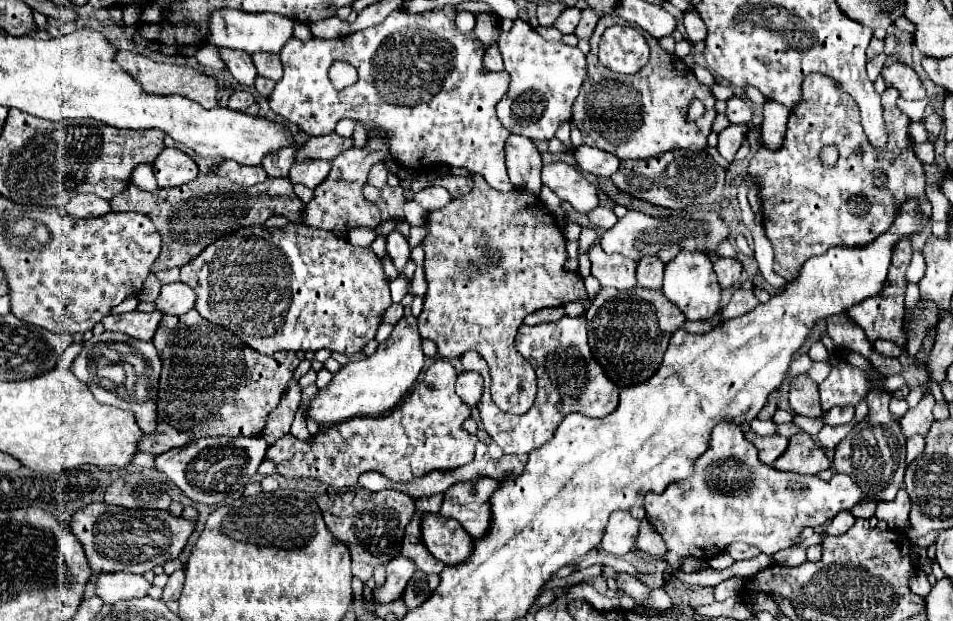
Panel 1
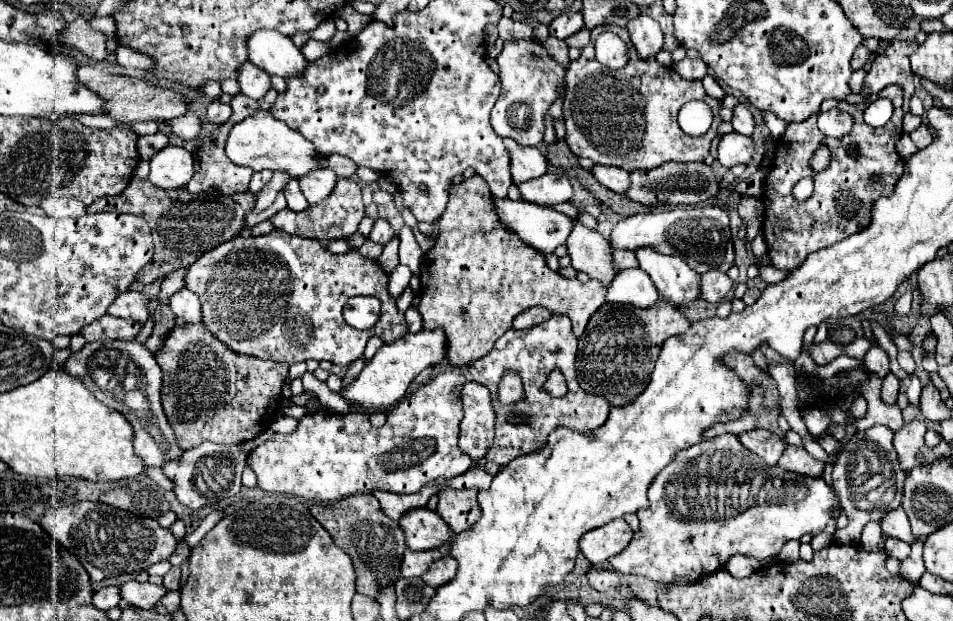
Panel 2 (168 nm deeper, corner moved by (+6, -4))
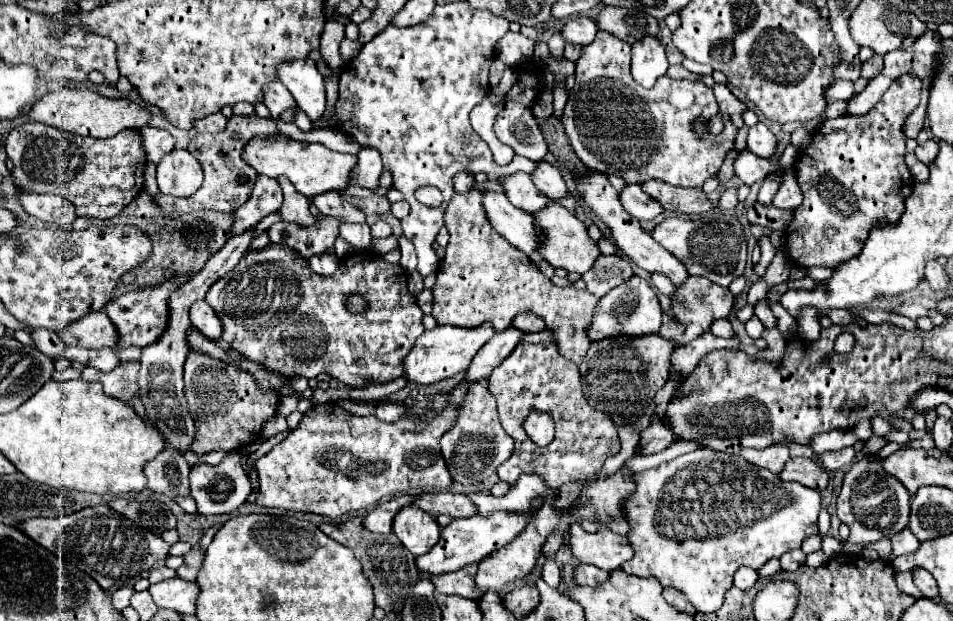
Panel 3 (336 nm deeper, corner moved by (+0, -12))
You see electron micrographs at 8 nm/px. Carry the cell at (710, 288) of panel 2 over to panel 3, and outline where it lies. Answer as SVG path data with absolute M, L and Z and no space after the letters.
M688 276L686 282L676 286L674 298L670 302L670 310L664 312L662 328L658 334L664 340L674 342L674 346L678 346L678 348L686 346L690 340L708 332L714 320L728 318L732 312L732 306L734 306L734 296L728 288L722 288L704 276Z

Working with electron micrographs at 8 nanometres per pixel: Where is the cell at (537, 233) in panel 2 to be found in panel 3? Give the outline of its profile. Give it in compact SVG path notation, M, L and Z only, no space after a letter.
M482 190L484 200L482 206L492 228L504 236L512 246L526 252L526 256L534 254L534 224L530 224L530 214L518 210L508 202L508 198L500 192Z

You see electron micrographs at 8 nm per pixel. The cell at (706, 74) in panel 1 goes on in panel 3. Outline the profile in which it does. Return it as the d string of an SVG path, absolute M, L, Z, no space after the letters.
M716 84L714 86L714 94L716 94L716 100L718 100L718 106L720 106L720 114L742 114L746 112L746 104L742 100L738 100L730 90L728 86L724 84Z

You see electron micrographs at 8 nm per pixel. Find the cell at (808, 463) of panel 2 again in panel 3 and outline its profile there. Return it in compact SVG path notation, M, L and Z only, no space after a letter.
M790 458L780 478L784 482L800 482L808 488L818 488L820 492L828 486L828 472L810 458Z

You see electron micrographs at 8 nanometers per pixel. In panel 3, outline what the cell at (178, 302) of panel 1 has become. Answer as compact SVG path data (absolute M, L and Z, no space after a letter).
M198 300L190 308L190 320L200 332L204 332L204 336L210 336L214 340L222 338L222 332L224 332L222 320L206 300Z

